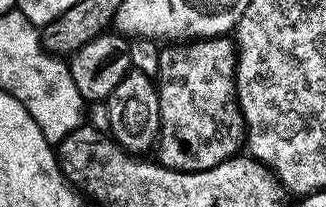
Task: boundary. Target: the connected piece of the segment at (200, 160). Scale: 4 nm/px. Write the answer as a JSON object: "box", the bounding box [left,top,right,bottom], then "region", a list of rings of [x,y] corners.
{"box":[154,36,246,170],"region":[[[221,36],[219,38],[205,38],[203,40],[192,40],[187,44],[172,44],[160,51],[160,72],[159,77],[172,78],[172,94],[176,99],[172,102],[172,110],[165,109],[160,116],[160,137],[154,147],[155,157],[160,165],[171,170],[209,170],[218,164],[222,164],[227,158],[235,158],[241,153],[246,142],[246,131],[244,123],[240,117],[240,108],[236,105],[236,43],[231,37]]]}

